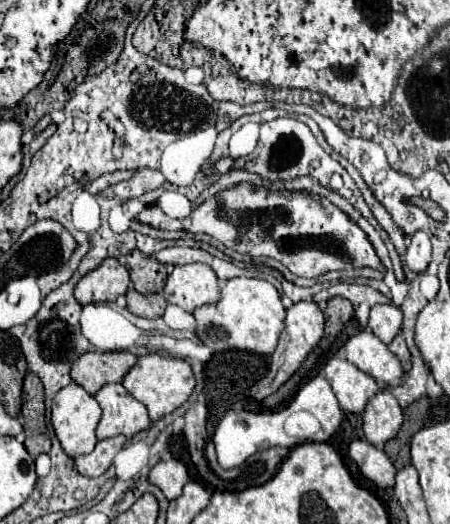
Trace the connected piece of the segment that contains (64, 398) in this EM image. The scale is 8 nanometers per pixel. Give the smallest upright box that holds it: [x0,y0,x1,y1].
[51,384,101,458]

